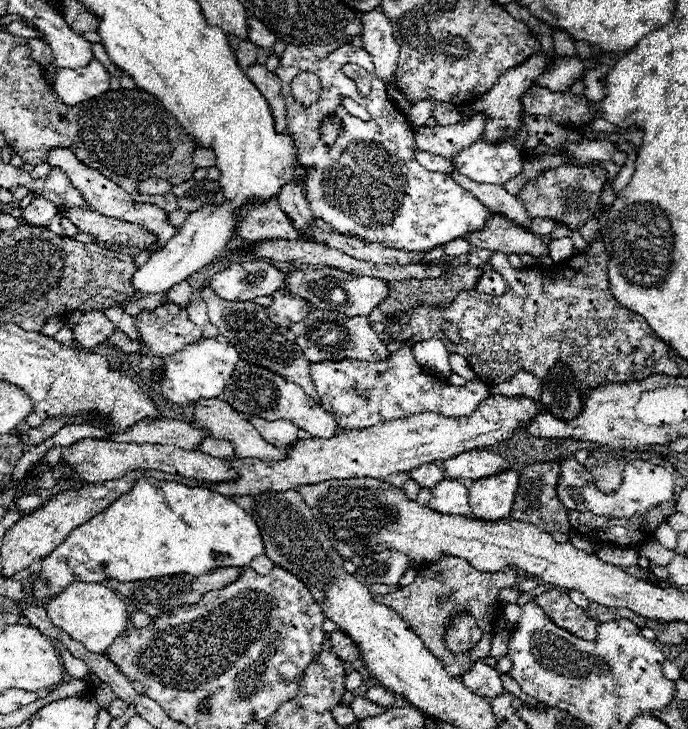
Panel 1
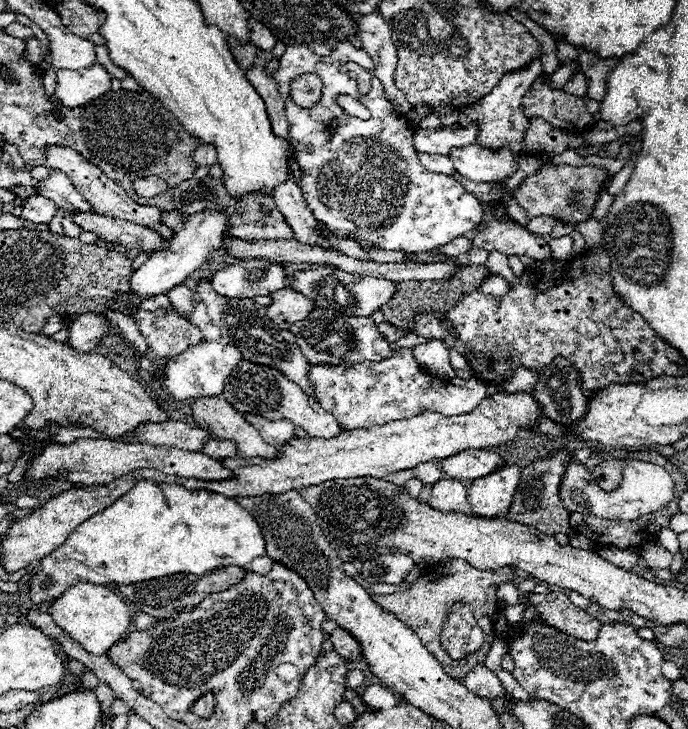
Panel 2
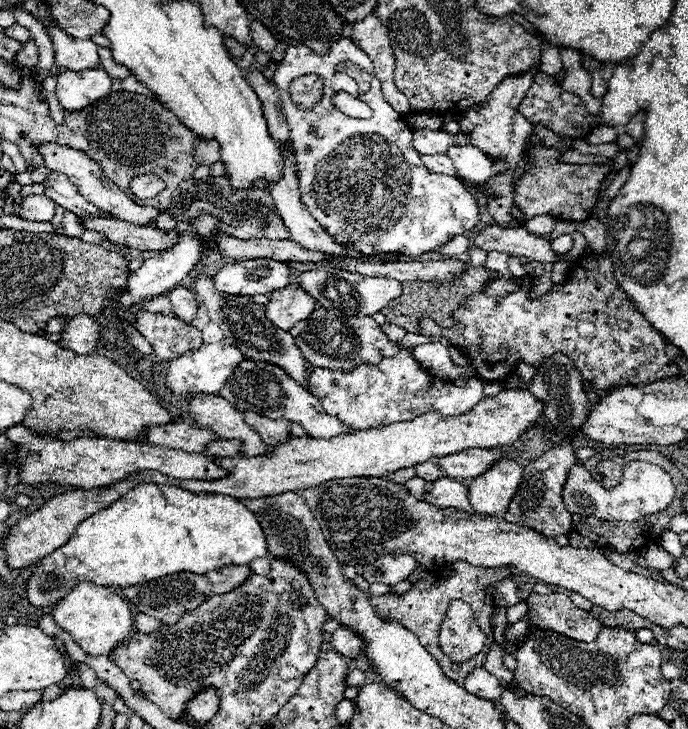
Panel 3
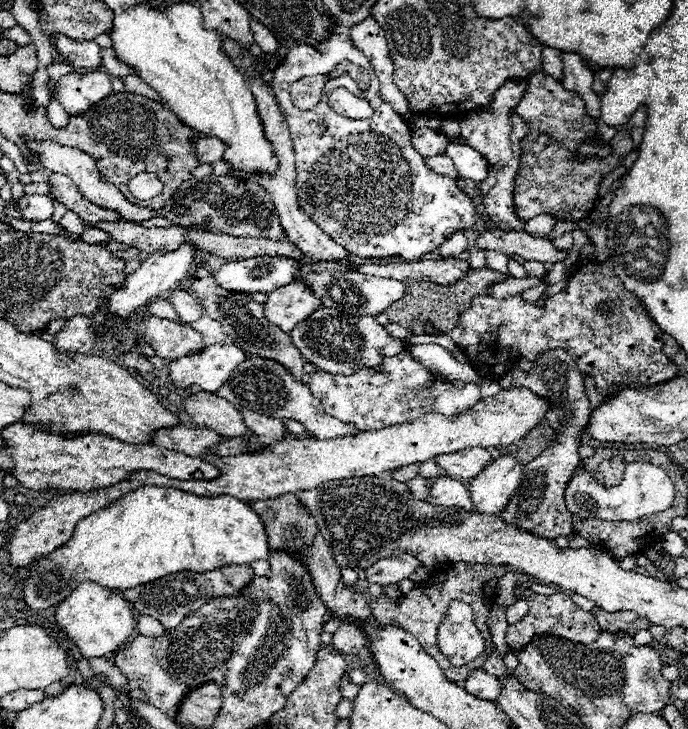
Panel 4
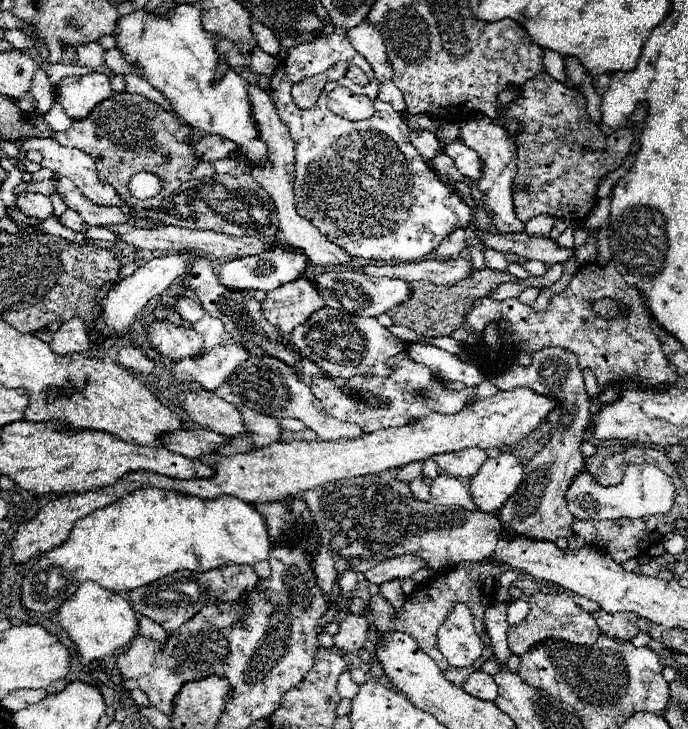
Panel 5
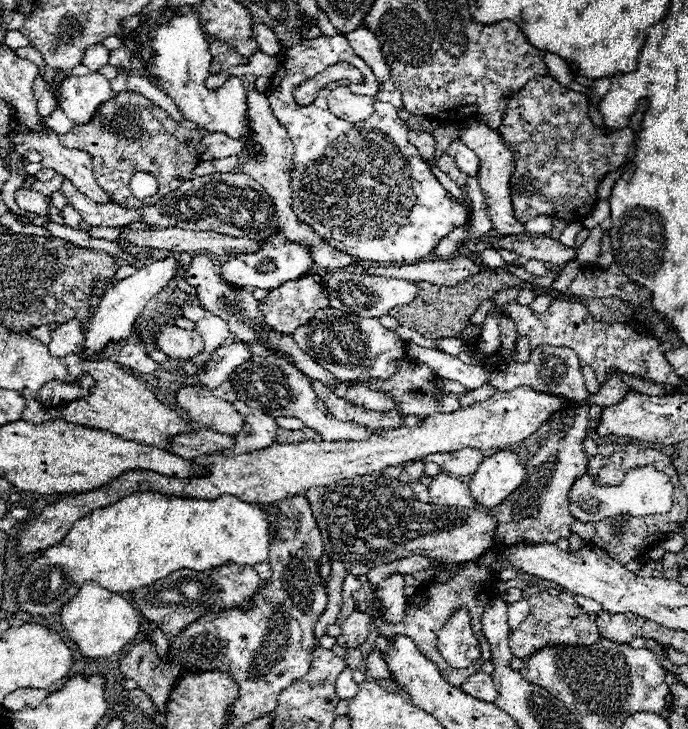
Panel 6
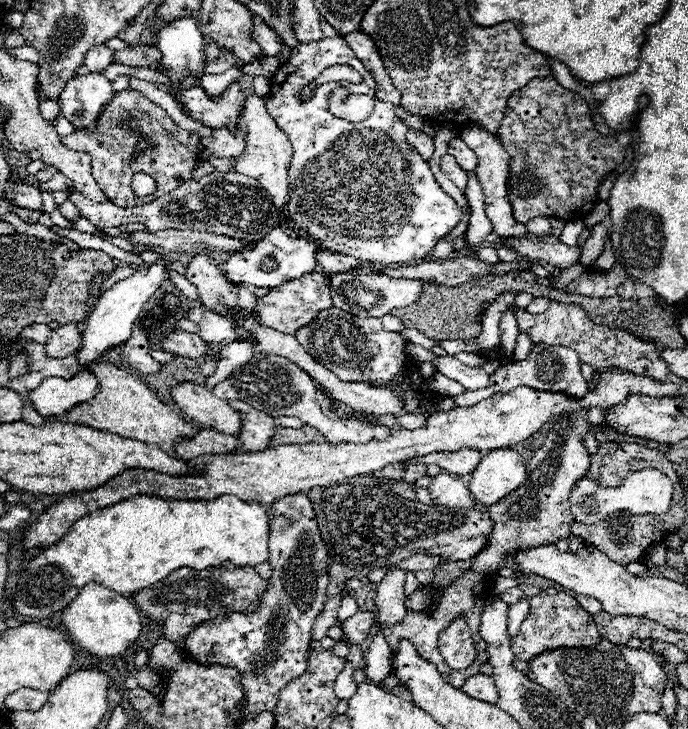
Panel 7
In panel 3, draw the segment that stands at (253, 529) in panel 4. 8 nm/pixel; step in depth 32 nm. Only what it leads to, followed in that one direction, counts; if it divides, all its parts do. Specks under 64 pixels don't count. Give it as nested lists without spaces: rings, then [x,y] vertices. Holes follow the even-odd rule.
[[[140,484],[106,510],[92,514],[76,526],[72,538],[44,556],[26,582],[26,598],[34,608],[46,608],[62,600],[78,582],[94,582],[108,588],[128,588],[176,572],[206,574],[226,564],[244,566],[256,558],[268,558],[266,536],[254,512],[240,500],[222,494],[192,494],[178,486]]]

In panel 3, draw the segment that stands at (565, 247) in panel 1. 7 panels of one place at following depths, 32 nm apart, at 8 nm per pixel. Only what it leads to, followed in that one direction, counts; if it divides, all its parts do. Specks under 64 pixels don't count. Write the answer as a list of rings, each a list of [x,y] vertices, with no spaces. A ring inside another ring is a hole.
[[[570,234],[562,235],[556,240],[552,240],[552,248],[558,252],[558,254],[568,254],[568,250],[573,247],[573,238]]]

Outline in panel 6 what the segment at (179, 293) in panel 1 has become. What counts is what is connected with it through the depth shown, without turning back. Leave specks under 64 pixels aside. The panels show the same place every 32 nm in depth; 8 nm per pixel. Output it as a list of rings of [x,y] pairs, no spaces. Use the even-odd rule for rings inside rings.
[[[182,304],[180,308],[182,308],[182,316],[188,318],[188,320],[192,320],[192,322],[202,320],[202,318],[204,318],[204,312],[206,312],[206,310],[204,310],[202,306],[198,306],[198,304]]]

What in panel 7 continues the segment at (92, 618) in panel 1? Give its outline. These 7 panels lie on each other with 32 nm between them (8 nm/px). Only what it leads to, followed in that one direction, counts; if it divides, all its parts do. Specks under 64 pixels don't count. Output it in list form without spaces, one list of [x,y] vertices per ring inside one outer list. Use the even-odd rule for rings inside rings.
[[[94,582],[86,584],[82,592],[68,604],[68,608],[64,608],[62,622],[82,650],[102,658],[124,654],[142,634],[142,620],[134,602]]]

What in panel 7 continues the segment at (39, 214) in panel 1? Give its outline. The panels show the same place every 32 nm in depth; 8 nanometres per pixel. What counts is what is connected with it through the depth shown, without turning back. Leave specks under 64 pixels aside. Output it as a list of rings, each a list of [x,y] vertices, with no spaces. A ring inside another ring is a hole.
[[[18,180],[12,188],[12,194],[14,194],[16,206],[30,208],[30,210],[42,210],[42,194],[32,184],[24,184],[22,180]]]

